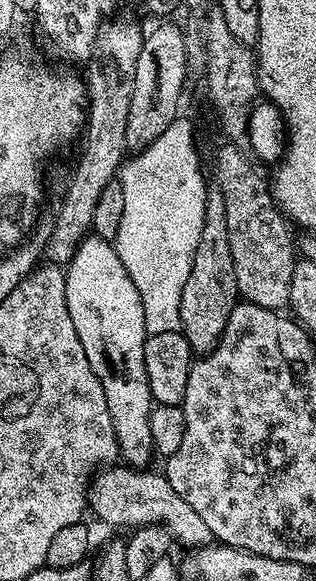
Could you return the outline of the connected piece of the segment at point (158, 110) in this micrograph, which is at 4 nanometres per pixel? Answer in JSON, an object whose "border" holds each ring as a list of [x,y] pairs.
{"border":[[[161,22],[153,33],[144,37],[139,60],[135,63],[135,78],[131,94],[131,110],[127,110],[126,149],[146,148],[171,122],[179,119],[181,95],[185,92],[185,71],[191,68],[185,53],[185,32],[173,22]]]}

